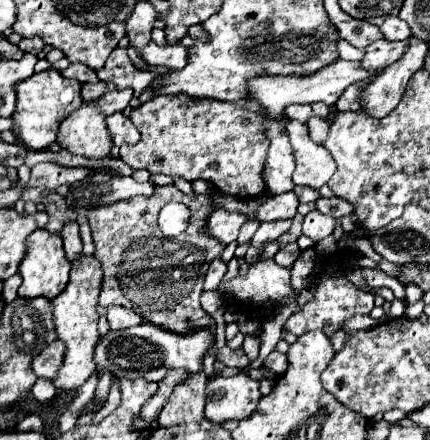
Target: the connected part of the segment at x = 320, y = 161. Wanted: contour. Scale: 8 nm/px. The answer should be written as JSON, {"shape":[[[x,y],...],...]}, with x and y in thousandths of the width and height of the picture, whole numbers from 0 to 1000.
{"shape":[[[670,273],[665,300],[688,359],[684,414],[744,432],[781,391],[781,368],[772,364],[772,350],[753,332],[726,323],[712,282]]]}

